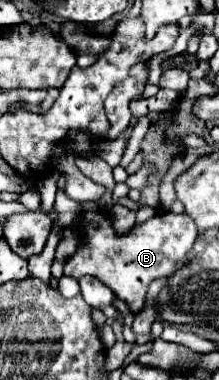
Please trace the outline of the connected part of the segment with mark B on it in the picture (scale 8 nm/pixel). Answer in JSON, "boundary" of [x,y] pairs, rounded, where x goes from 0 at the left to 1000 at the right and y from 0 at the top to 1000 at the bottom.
{"boundary":[[[434,555],[388,561],[379,571],[397,582],[397,634],[342,661],[342,671],[306,682],[297,724],[324,724],[342,734],[379,724],[443,729],[461,745],[507,755],[507,766],[553,792],[580,797],[598,824],[635,824],[653,813],[671,755],[689,739],[772,729],[863,692],[872,655],[900,629],[890,587],[872,587],[872,576],[854,576],[845,561],[790,566],[767,555],[712,563],[635,597],[607,597],[607,608],[562,624],[525,618],[489,561]]]}

